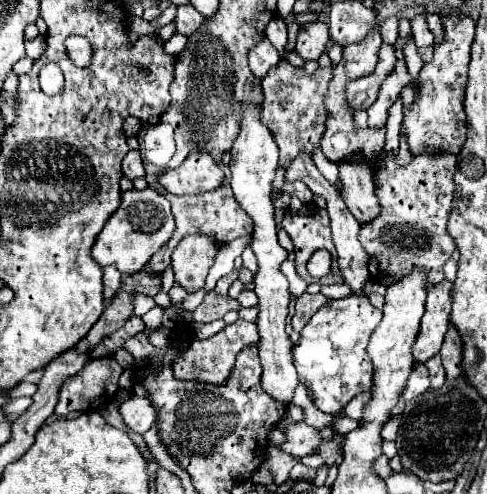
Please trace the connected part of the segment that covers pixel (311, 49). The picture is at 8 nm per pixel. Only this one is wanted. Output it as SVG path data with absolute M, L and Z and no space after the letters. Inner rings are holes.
M310 22L310 24L302 24L298 38L296 38L296 52L304 58L304 62L310 60L318 60L320 54L326 50L326 42L328 42L330 34L324 22Z

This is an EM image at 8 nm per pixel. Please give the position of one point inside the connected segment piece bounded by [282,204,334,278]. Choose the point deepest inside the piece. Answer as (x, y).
(309, 228)

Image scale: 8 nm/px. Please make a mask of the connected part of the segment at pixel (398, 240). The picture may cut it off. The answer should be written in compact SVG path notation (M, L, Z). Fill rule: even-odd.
M422 152L414 154L408 164L398 164L396 158L380 156L374 160L376 196L380 200L380 216L362 224L358 240L368 254L370 278L378 284L392 286L412 274L412 270L424 270L426 284L434 286L444 280L442 266L456 250L454 240L446 232L448 212L452 210L456 156L448 152ZM418 222L418 226L408 226Z

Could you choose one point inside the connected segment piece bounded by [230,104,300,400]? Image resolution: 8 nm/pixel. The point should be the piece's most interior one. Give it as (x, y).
(254, 161)

